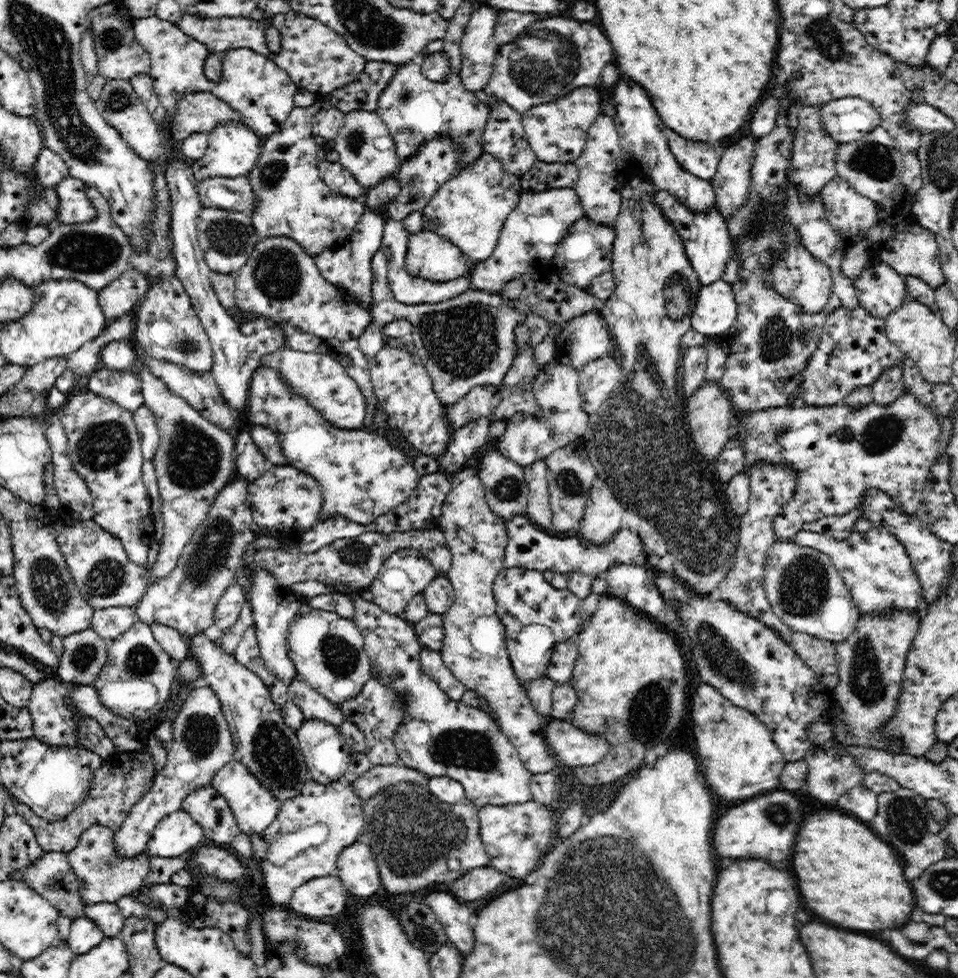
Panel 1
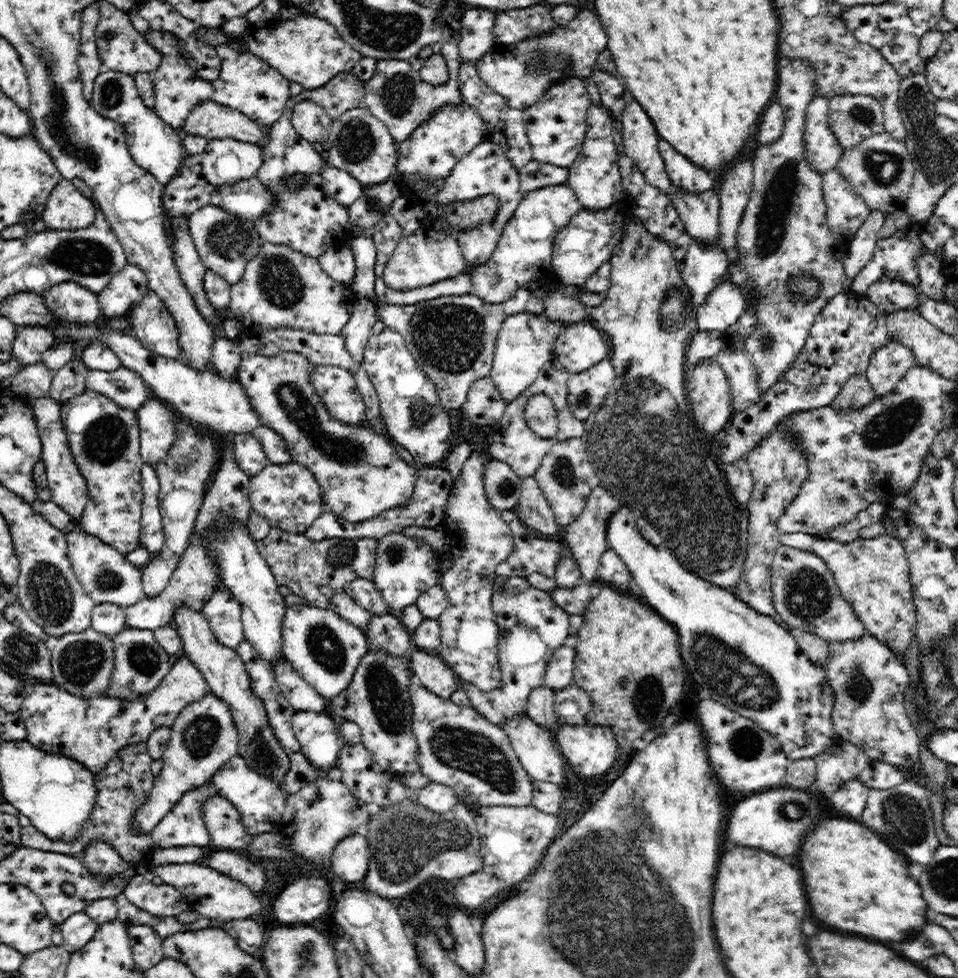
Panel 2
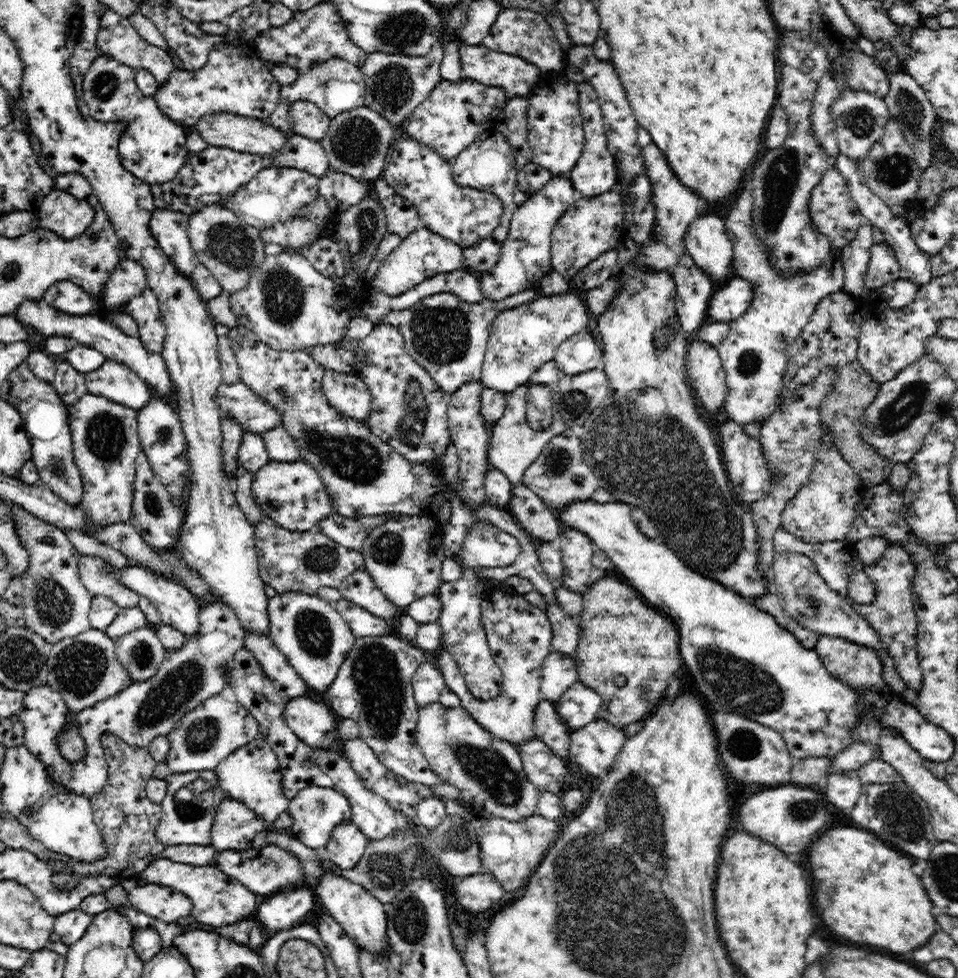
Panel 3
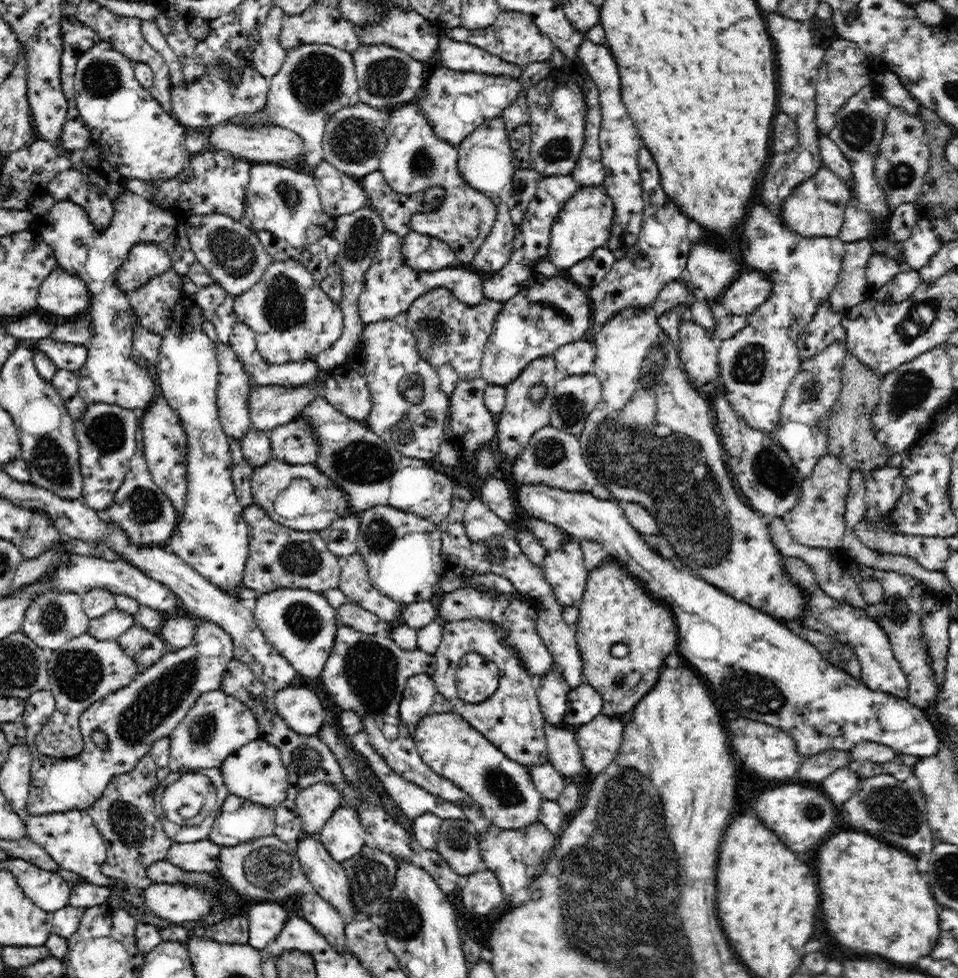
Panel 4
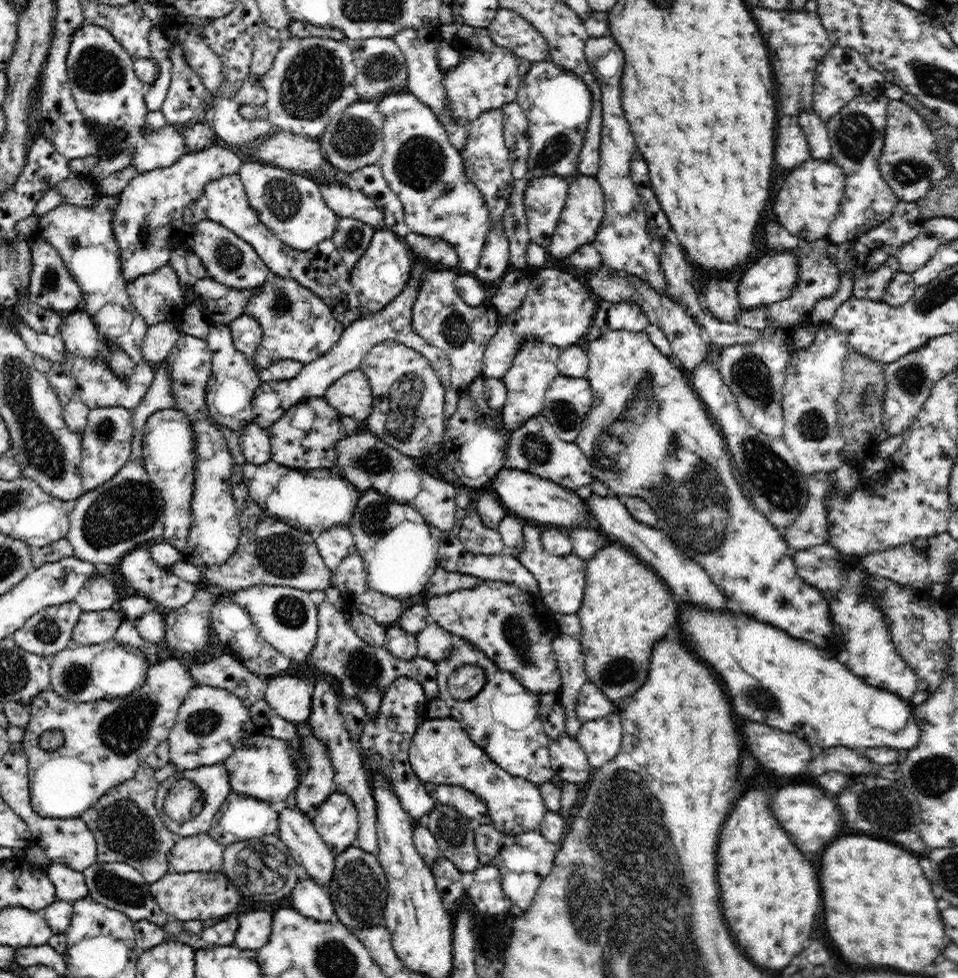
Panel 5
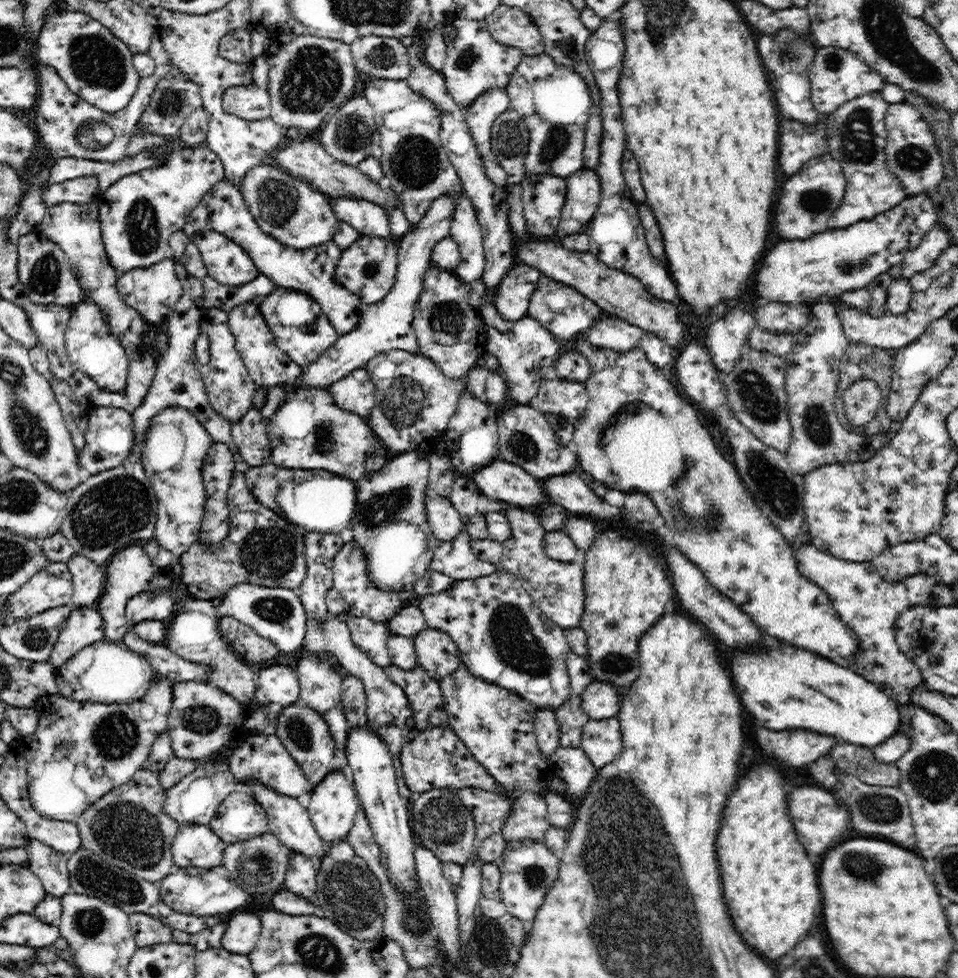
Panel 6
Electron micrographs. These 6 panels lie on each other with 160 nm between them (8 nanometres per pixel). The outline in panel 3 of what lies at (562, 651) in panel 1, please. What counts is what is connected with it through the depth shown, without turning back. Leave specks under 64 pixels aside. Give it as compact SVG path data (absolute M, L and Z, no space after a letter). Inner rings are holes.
M561 652L548 653L541 669L541 696L553 704L579 680L574 659Z

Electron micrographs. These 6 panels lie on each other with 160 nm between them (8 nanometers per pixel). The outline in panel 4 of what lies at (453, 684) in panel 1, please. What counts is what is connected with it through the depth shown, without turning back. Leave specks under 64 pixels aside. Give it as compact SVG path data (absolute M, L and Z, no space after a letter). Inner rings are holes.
M417 674L406 683L400 703L400 720L413 732L427 716L438 696L434 679L429 674Z

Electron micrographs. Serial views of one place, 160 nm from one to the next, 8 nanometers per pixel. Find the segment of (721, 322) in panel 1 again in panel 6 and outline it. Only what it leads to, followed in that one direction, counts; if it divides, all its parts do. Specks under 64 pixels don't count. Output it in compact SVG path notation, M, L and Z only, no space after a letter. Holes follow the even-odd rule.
M920 193L912 197L904 197L896 206L882 214L877 214L870 220L858 222L842 230L826 230L820 234L814 234L805 240L782 240L778 246L774 246L766 253L758 270L755 271L753 282L754 291L760 301L774 301L783 303L802 303L808 300L839 301L841 294L848 290L861 289L878 278L880 274L890 270L892 266L901 264L905 254L914 250L939 223L938 213L934 209L934 201L927 193Z

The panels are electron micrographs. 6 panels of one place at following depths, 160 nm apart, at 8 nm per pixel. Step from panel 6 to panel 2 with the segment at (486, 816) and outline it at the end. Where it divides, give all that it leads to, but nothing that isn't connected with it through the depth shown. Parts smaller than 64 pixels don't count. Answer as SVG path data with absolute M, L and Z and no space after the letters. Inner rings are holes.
M369 649L366 656L362 656L360 659L350 684L340 694L331 698L332 708L345 721L354 722L361 728L361 742L372 753L374 760L383 769L394 773L420 772L418 763L416 763L418 743L412 730L413 707L408 690L410 690L410 673L408 673L406 657L393 656L386 650L375 652Z

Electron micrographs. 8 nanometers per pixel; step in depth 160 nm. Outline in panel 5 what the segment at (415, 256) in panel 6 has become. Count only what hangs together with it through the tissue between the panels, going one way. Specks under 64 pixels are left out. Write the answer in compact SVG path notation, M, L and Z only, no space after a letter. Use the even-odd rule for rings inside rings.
M414 256L409 281L406 283L405 288L401 290L401 293L397 294L384 309L364 315L360 319L355 320L350 326L345 327L333 348L320 358L306 363L298 376L294 376L290 380L261 383L254 393L252 403L253 422L268 430L290 406L297 405L310 397L323 397L328 387L332 386L334 382L351 371L360 369L360 362L368 354L370 348L376 346L378 342L384 342L384 340L401 342L428 359L434 373L439 377L442 385L444 385L445 392L449 394L445 397L444 408L444 417L446 417L446 422L448 422L449 416L456 410L458 400L457 393L454 393L450 384L450 374L452 374L451 362L444 352L435 346L429 345L424 338L416 334L411 325L412 306L414 306L414 301L418 296L419 285L425 273L426 266L424 266L424 261Z

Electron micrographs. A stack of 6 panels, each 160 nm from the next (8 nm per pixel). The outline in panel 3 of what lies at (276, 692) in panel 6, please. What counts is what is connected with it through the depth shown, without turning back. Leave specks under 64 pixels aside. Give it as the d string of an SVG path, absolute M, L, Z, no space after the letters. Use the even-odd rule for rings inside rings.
M287 699L283 718L292 732L310 747L328 748L334 742L336 720L330 710L316 700Z

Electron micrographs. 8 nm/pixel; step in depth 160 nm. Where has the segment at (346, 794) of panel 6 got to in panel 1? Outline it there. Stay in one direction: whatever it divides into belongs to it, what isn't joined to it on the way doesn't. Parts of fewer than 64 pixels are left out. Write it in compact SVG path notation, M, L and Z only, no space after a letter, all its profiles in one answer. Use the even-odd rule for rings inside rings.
M353 842L342 850L337 860L336 876L347 888L349 895L368 898L381 885L374 854L368 844Z

